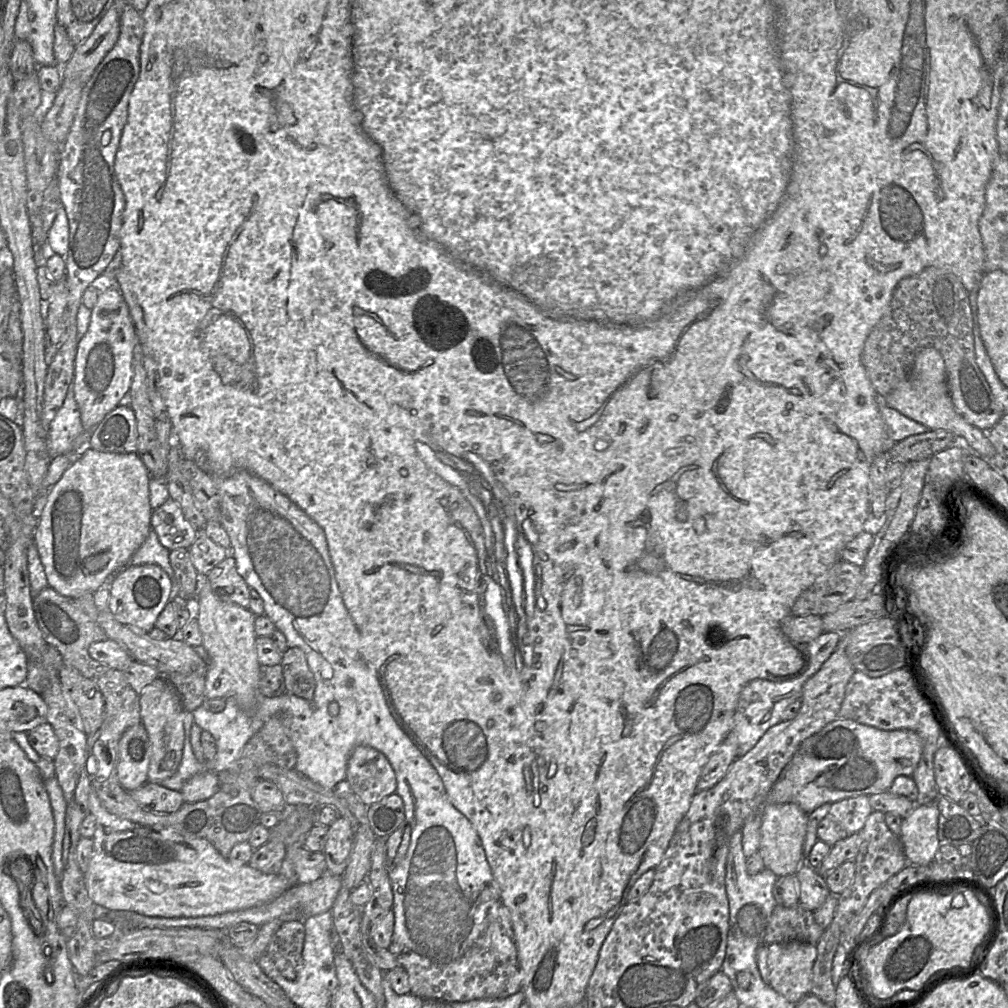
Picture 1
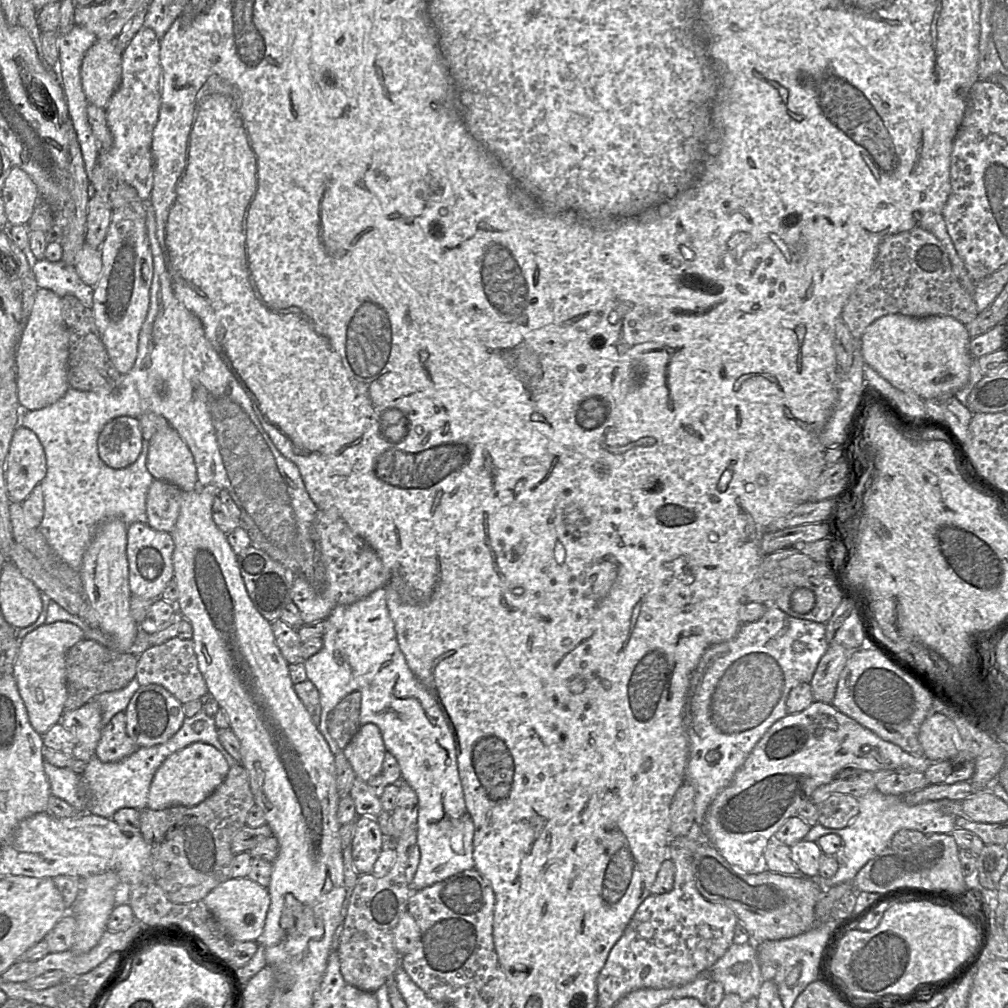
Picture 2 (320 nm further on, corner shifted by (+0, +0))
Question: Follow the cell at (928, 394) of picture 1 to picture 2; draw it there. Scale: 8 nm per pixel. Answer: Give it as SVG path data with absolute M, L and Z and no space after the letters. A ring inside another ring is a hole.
M885 315L864 331L861 351L864 361L895 388L913 392L922 399L955 395L969 378L971 337L960 321L950 316L916 318Z

